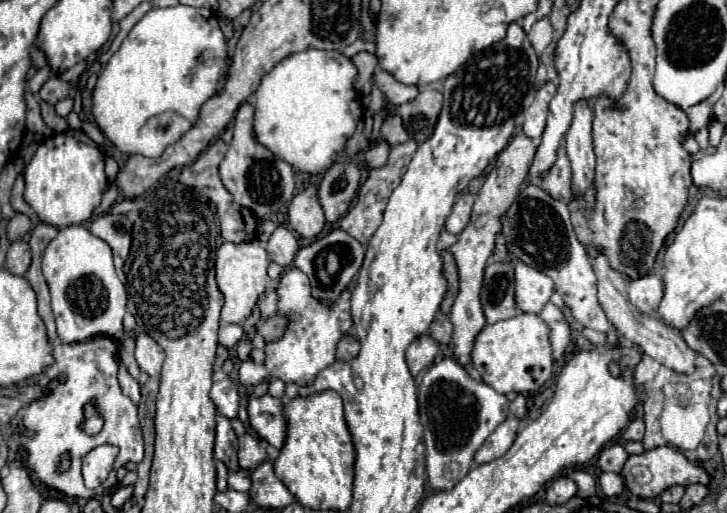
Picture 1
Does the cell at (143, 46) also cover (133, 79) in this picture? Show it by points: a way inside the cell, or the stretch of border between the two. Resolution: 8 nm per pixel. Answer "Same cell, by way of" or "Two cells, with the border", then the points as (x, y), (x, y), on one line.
Same cell, by way of (138, 63)

